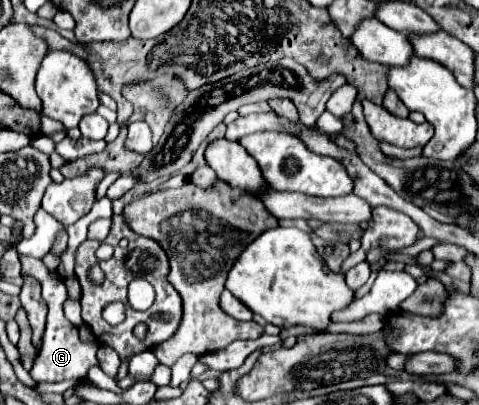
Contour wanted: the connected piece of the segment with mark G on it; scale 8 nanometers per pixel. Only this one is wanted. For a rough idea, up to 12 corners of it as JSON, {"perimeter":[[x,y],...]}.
{"perimeter":[[67,289],[47,297],[35,381],[87,375],[97,343],[81,343],[63,315]]}

